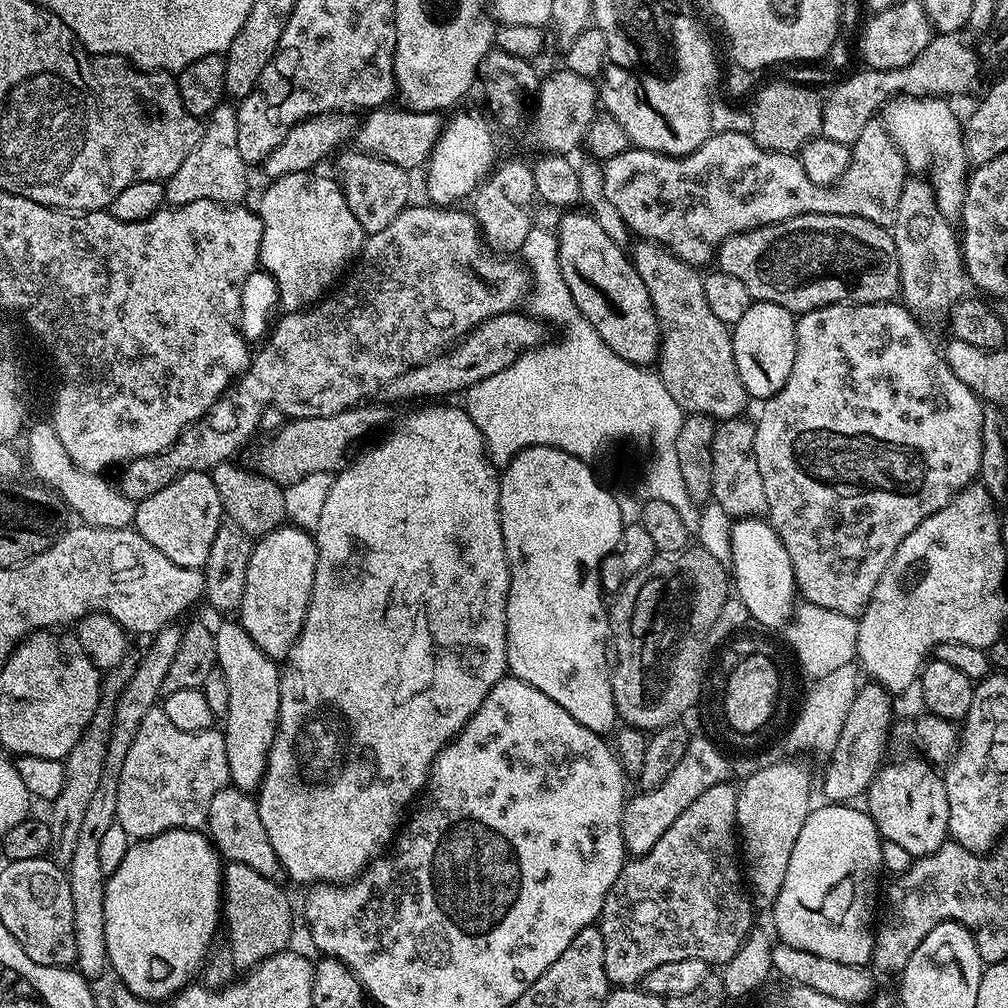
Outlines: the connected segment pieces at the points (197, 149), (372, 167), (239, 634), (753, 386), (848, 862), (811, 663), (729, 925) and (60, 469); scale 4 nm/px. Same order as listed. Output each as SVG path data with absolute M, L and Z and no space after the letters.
M221 102L213 112L209 112L203 125L200 141L186 157L186 162L174 170L174 174L164 184L164 199L169 205L189 204L199 200L213 200L219 204L239 204L248 192L249 165L245 164L238 151L237 105Z
M341 151L341 156L335 157L334 179L346 198L346 206L350 206L350 214L358 218L358 226L362 226L365 234L386 230L386 226L390 226L390 222L394 222L394 218L398 218L398 214L409 207L408 195L412 192L412 184L408 181L409 169L394 166L394 162L372 156L369 152L351 151Z
M224 618L220 625L215 625L216 663L226 674L226 686L230 689L230 710L222 717L222 731L226 742L226 762L228 778L235 787L244 792L255 793L264 780L264 771L268 765L268 751L276 737L276 727L280 717L280 677L282 668L277 661L270 659L246 634L246 630L232 618Z
M758 300L748 307L736 324L731 325L734 366L738 366L738 378L742 378L742 386L753 401L768 400L786 386L790 366L794 366L796 321L797 317L790 310L774 302Z
M824 802L821 805L821 808L811 809L798 833L786 866L785 881L770 909L772 924L781 944L818 954L818 958L830 958L833 962L864 966L871 961L876 941L872 911L876 908L876 879L882 876L882 837L863 807L852 808L856 806L848 802Z
M800 602L795 605L792 619L786 625L787 632L789 644L787 647L794 660L794 655L796 655L795 663L798 665L799 671L804 671L808 678L832 673L838 666L845 666L856 660L858 620L855 616L838 614L838 610L826 610L822 606Z
M732 782L710 786L710 790L706 790L706 794L702 794L695 802L690 802L690 806L686 806L686 810L682 810L682 814L678 814L676 821L668 827L666 834L662 834L662 838L658 838L658 842L654 842L654 846L649 852L629 859L618 874L614 886L610 886L610 894L606 894L606 902L602 902L598 927L604 943L606 974L613 985L639 985L644 976L650 974L650 970L655 970L657 966L663 966L666 962L679 962L681 958L702 958L709 966L722 966L726 962L730 962L730 958L734 958L734 954L738 954L738 948L742 946L744 940L747 940L748 933L754 927L754 921L752 921L754 907L753 901L746 891L745 881L742 879L741 865L738 863L737 789L737 785Z
M51 439L49 444L40 444L34 454L36 470L44 478L50 478L49 487L56 492L65 505L72 509L83 519L87 527L96 528L124 528L129 527L136 516L137 503L127 499L124 493L104 480L101 475L84 471L70 458L57 440Z

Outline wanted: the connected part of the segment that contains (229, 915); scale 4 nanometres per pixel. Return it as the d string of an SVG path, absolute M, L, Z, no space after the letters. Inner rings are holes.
M228 862L223 865L224 883L223 891L226 899L222 904L222 916L225 929L228 928L226 937L232 952L235 968L238 972L245 972L260 964L261 961L272 957L276 953L285 951L291 944L292 932L294 930L294 916L292 906L288 902L288 896L279 888L276 880L266 878L258 874L258 870L250 870L250 866L242 866L242 862Z

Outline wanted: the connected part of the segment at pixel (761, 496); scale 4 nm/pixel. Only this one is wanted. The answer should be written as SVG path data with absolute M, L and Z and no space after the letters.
M741 414L729 420L719 421L716 433L712 439L712 494L711 499L722 506L725 517L728 518L760 518L768 511L766 489L762 487L762 474L758 474L758 462L754 458L755 423L747 420L747 415Z

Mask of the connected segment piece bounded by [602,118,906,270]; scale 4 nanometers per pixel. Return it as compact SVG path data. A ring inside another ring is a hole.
M876 118L868 120L866 126L862 126L862 134L858 134L858 138L850 147L852 153L850 154L848 169L844 171L842 178L837 184L831 184L827 188L826 186L818 186L814 182L810 182L810 178L806 178L806 170L802 170L799 155L766 150L754 143L751 135L746 133L717 132L709 136L708 140L702 146L698 146L698 150L694 150L689 156L681 157L663 156L660 152L651 152L645 148L630 146L622 154L603 161L604 189L606 190L606 198L610 198L610 206L614 206L621 214L629 233L635 234L639 239L653 240L654 243L661 244L664 248L670 249L679 260L700 270L703 269L703 264L709 263L711 265L713 263L716 253L720 251L720 244L726 242L728 236L733 236L739 232L749 232L755 228L770 226L778 222L786 222L790 218L801 216L802 214L842 214L843 216L857 216L858 218L866 218L883 228L891 229L894 222L894 214L898 214L898 198L902 194L902 186L906 179L906 165L902 154L898 150L898 146L890 138L890 134L884 129L883 123Z

